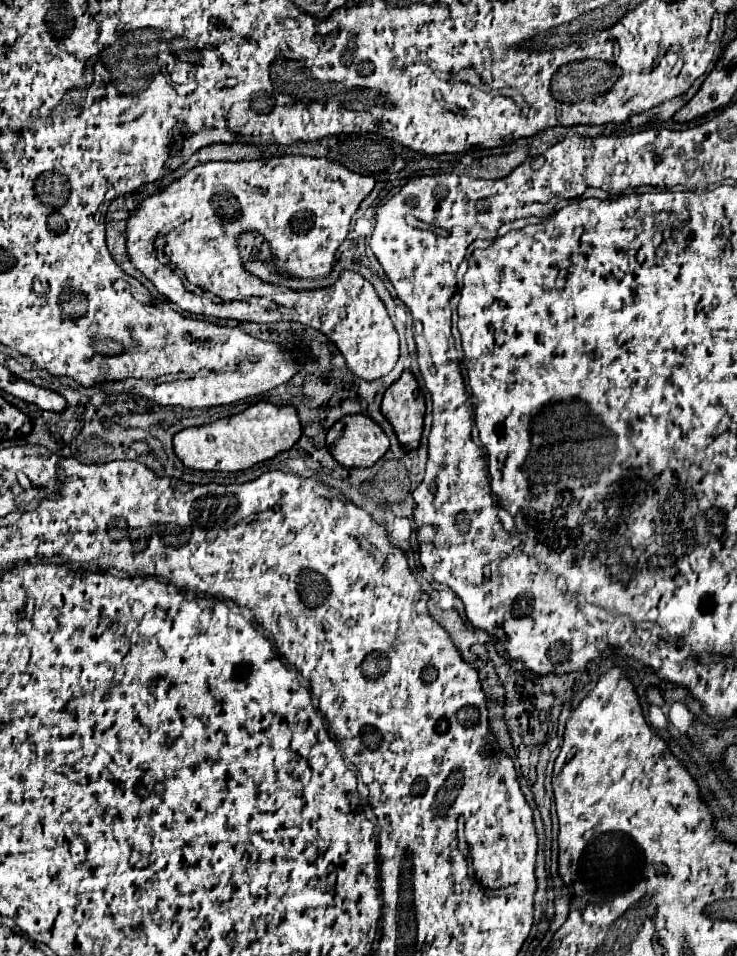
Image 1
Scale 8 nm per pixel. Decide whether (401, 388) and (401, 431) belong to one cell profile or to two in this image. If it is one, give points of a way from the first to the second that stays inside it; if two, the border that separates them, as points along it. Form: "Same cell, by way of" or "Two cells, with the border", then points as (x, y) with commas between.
Same cell, by way of (397, 409)

